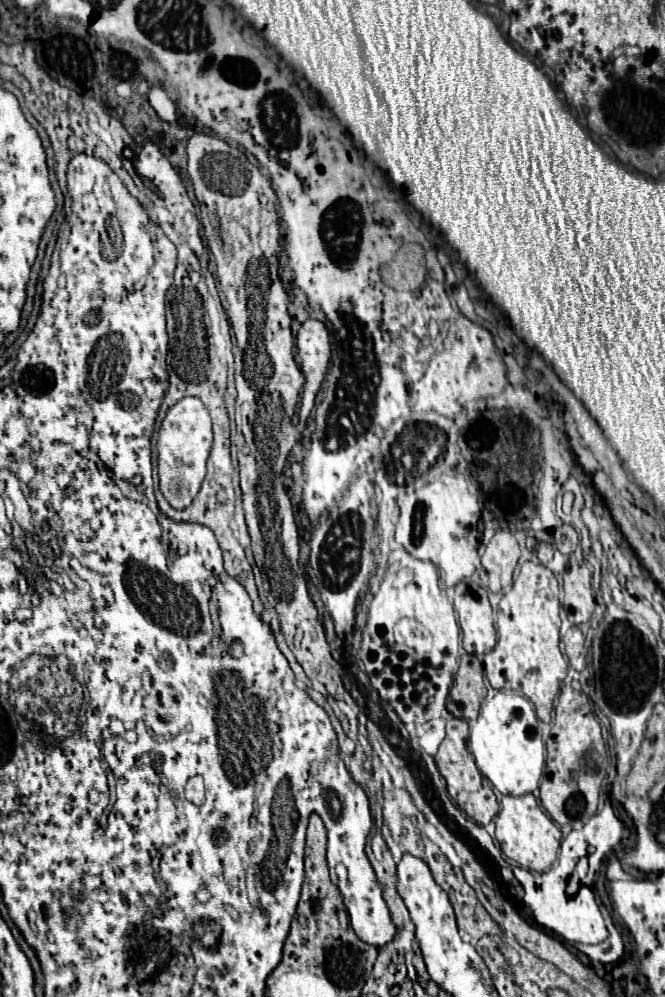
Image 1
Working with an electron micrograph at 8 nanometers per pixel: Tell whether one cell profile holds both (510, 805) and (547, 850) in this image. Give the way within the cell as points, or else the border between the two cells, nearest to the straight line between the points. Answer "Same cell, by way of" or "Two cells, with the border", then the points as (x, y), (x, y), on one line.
Same cell, by way of (524, 835), (533, 845)

